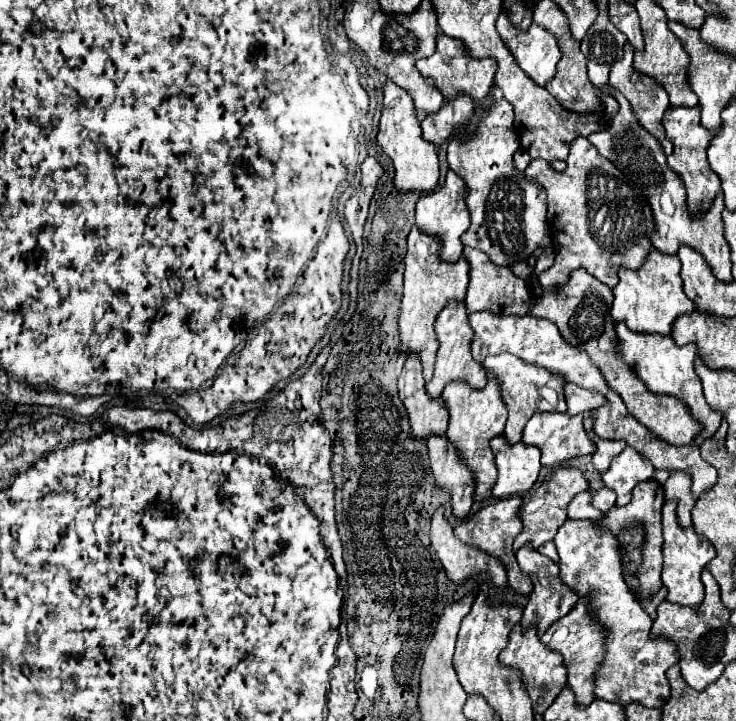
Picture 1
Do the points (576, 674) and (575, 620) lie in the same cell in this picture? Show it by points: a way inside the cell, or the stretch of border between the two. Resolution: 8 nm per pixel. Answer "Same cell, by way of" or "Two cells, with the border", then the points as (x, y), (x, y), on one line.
Same cell, by way of (585, 639)

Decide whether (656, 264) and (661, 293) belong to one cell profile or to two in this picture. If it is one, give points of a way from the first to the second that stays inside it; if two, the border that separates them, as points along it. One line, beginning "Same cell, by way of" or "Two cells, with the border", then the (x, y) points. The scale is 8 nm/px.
Same cell, by way of (656, 279)

